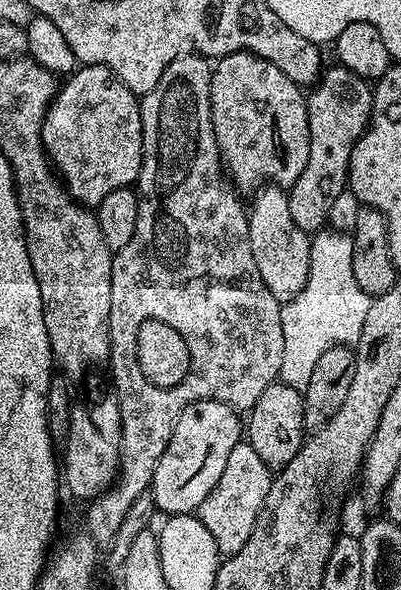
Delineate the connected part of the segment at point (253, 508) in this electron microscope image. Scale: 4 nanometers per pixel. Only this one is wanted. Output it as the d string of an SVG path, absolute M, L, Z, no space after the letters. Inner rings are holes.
M241 443L230 451L226 459L226 468L222 470L222 479L214 483L210 495L202 499L198 510L200 521L214 537L217 551L222 555L231 555L242 551L246 539L250 539L250 531L254 531L254 523L262 511L262 503L266 503L266 495L272 486L273 470L262 463L258 451L247 443Z

